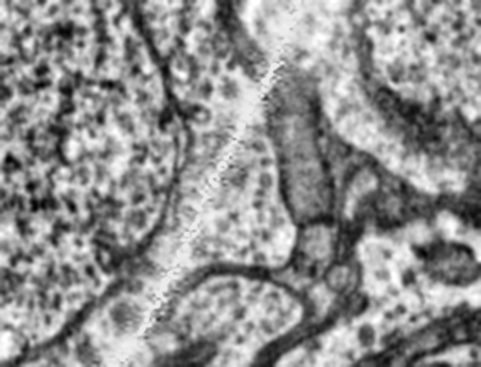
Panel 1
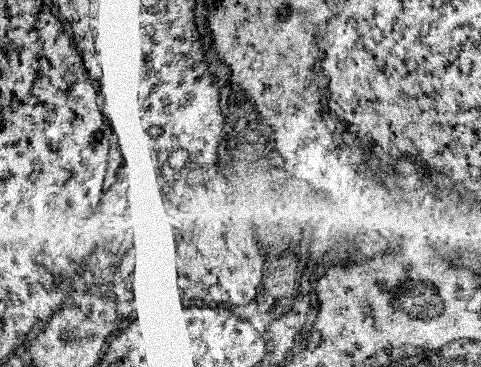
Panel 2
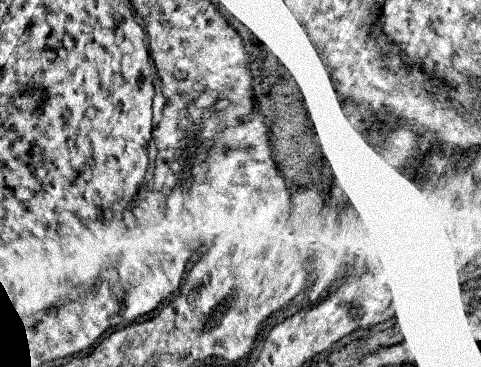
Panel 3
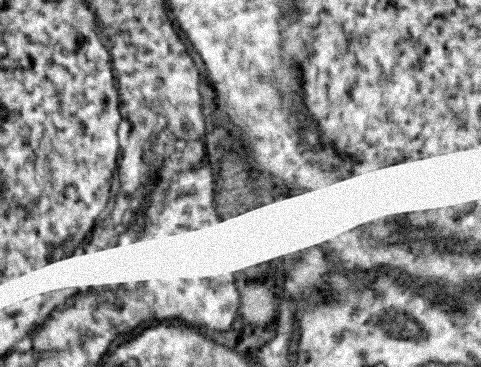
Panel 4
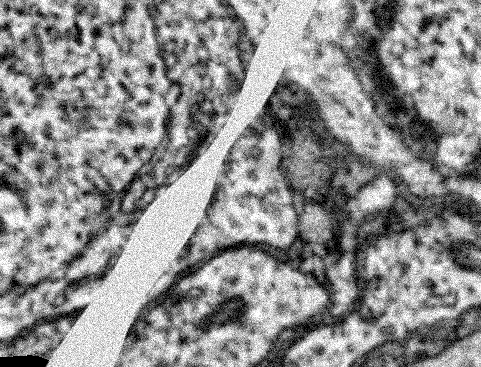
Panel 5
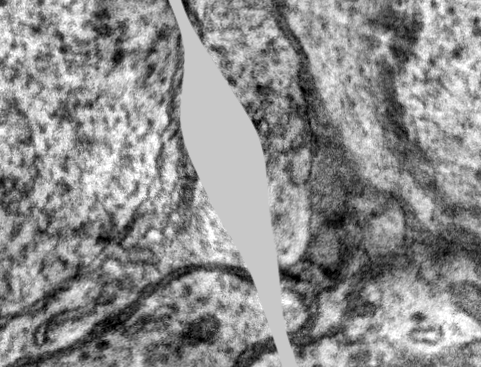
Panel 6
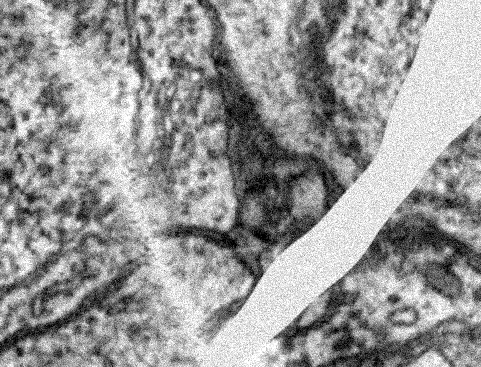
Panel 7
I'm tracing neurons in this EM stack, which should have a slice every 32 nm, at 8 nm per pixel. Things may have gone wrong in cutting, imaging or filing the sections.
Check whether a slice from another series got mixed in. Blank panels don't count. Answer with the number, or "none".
none

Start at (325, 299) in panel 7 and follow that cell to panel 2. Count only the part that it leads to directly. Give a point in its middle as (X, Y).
(285, 331)

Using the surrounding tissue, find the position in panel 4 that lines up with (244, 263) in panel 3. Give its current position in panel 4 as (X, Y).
(176, 356)

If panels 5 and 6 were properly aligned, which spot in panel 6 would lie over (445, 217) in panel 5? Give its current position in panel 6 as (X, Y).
(452, 251)

